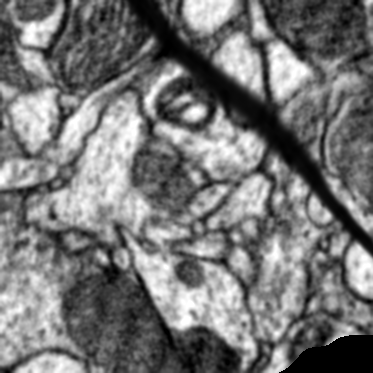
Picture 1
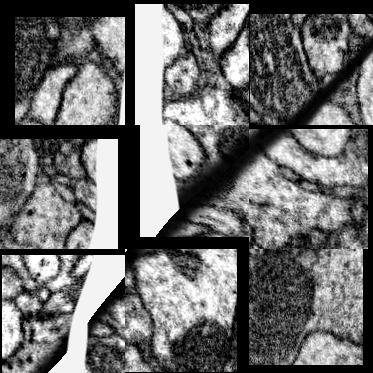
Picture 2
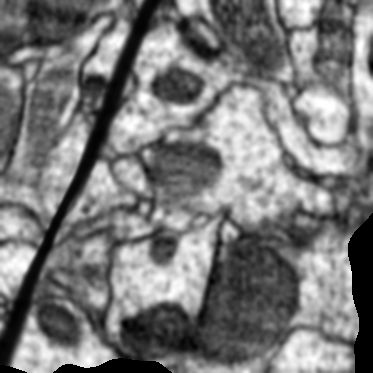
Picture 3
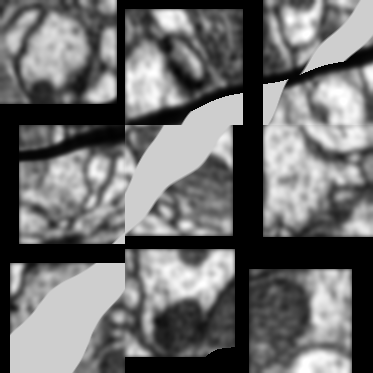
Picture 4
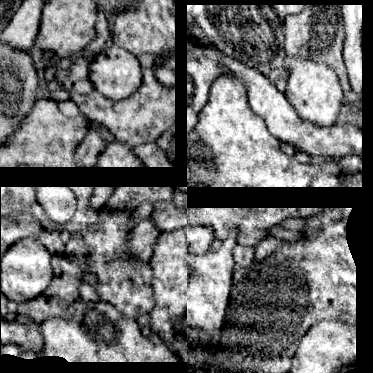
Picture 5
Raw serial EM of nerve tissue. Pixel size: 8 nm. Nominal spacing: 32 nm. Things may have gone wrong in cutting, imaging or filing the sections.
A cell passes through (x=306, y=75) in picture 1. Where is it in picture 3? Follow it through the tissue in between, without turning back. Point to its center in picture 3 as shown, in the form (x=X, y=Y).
(x=87, y=44)

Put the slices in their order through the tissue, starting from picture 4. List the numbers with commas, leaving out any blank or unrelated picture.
4, 3, 2, 5, 1

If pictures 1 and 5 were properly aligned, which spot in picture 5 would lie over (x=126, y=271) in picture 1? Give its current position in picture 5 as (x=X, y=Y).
(x=242, y=267)

